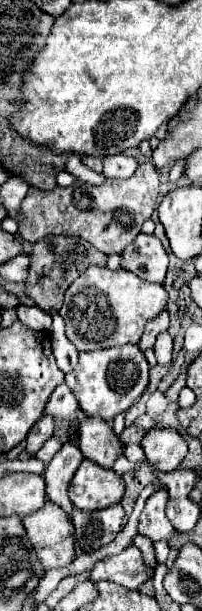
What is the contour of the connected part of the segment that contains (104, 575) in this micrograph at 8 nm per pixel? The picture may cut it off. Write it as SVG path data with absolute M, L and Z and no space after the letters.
M129 545L119 555L97 561L91 569L91 581L113 581L131 591L139 591L139 587L149 581L153 571L143 563L143 555L135 545Z

